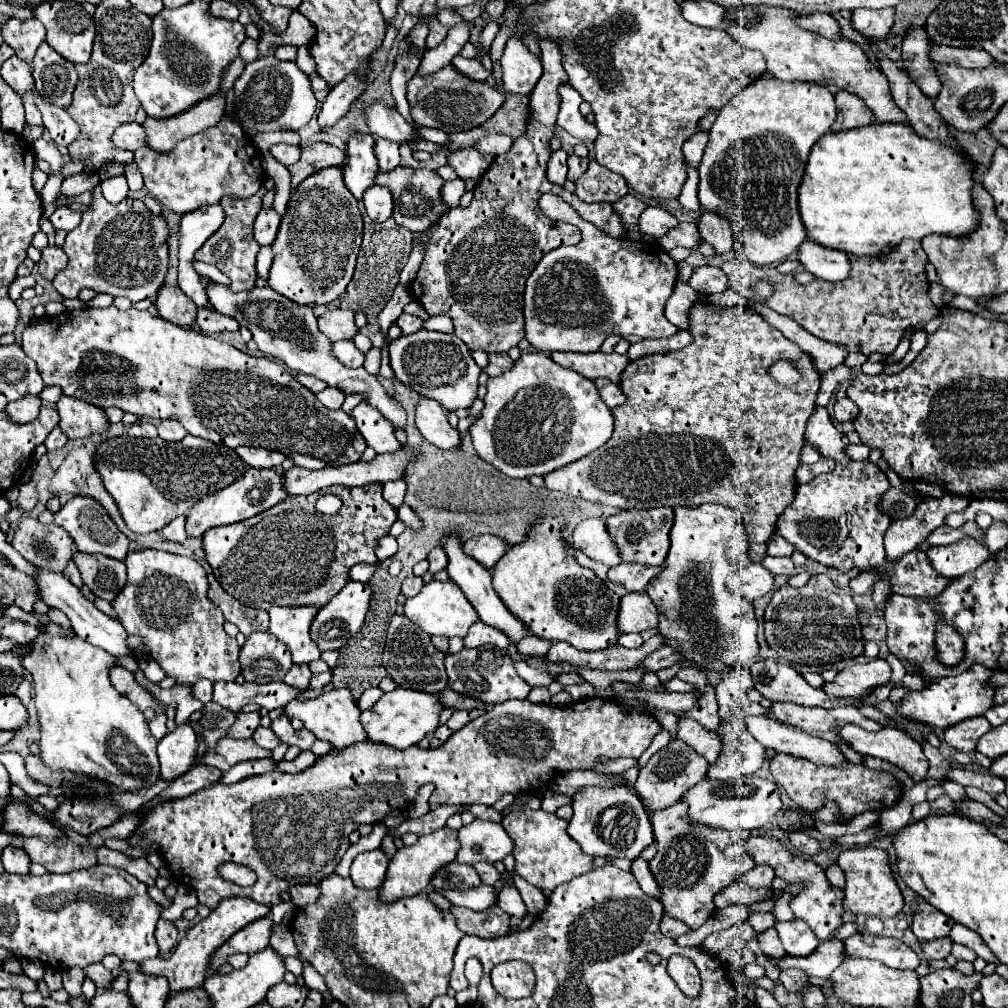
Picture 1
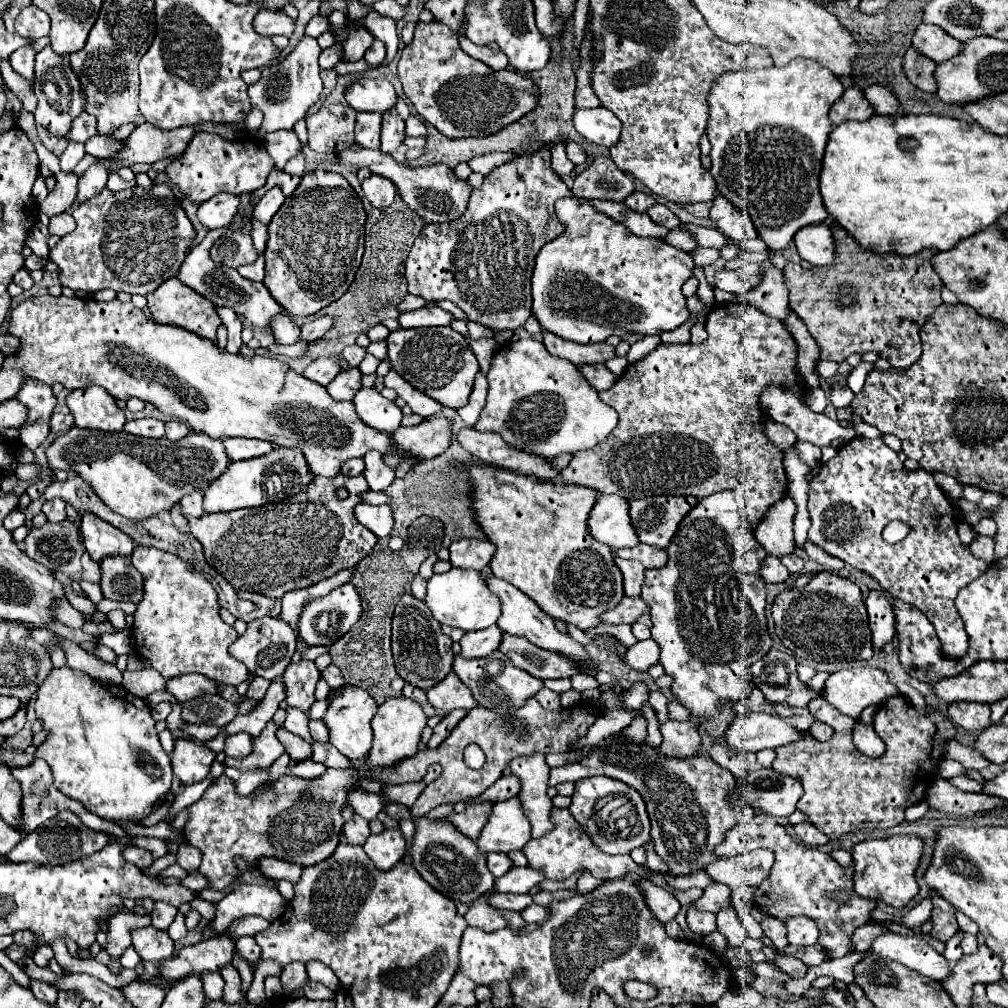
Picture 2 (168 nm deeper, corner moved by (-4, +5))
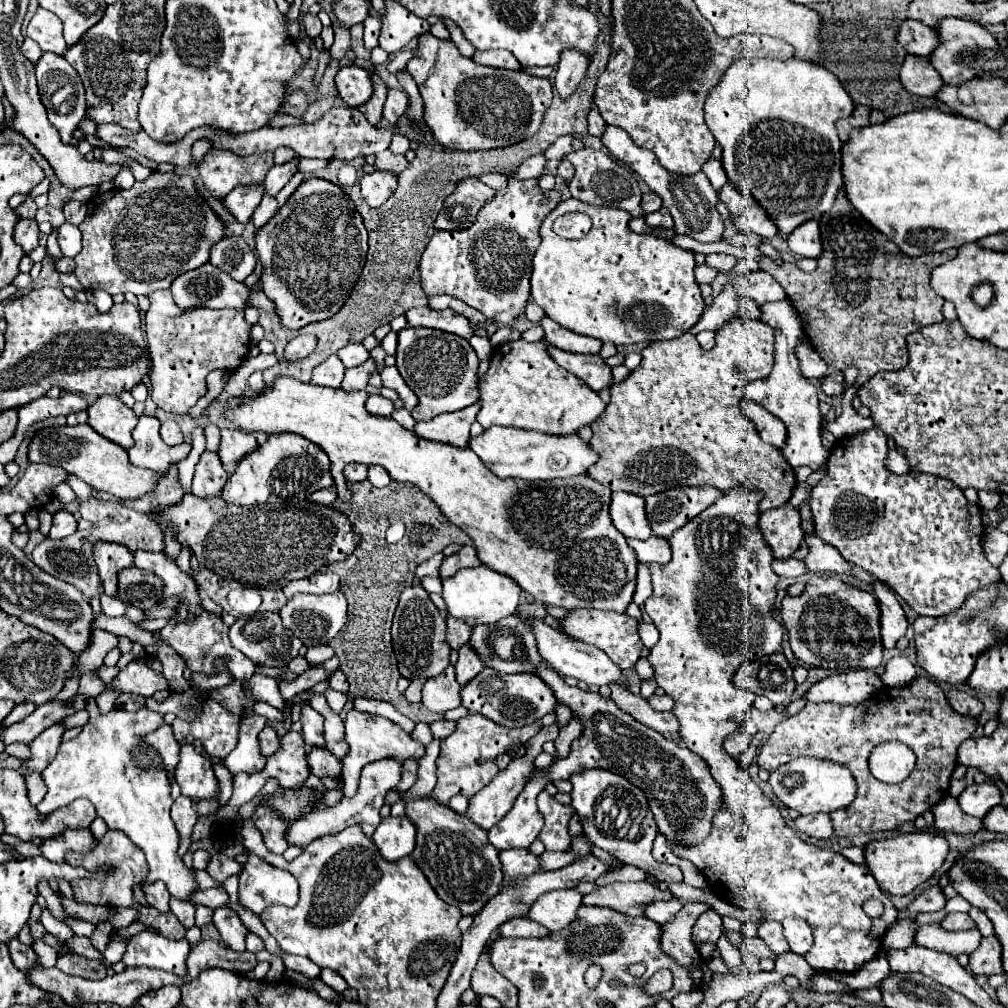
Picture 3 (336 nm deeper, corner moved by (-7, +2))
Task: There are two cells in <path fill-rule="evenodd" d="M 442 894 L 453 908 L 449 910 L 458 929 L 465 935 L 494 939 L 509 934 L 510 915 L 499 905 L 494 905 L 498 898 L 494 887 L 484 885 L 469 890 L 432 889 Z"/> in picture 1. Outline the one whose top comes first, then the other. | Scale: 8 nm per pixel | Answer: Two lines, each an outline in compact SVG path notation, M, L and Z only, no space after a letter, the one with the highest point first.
M484 885L471 888L469 890L443 890L432 889L438 894L442 894L452 906L464 907L470 910L483 911L495 904L498 898L497 891L494 887Z
M493 905L483 911L453 906L449 912L453 914L458 929L465 935L494 939L509 934L510 915L506 914L499 905Z

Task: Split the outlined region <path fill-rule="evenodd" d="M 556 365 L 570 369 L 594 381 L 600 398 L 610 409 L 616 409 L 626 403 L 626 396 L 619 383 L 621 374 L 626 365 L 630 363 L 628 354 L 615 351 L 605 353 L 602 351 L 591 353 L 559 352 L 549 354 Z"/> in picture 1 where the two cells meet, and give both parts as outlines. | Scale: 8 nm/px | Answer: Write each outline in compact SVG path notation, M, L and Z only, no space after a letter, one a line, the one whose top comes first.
M602 351L591 353L559 352L549 354L556 365L570 369L590 380L606 378L608 381L619 384L621 374L626 365L630 363L628 354L620 354L615 351L605 353Z
M597 378L594 385L600 393L600 398L610 409L616 409L626 403L626 396L622 392L620 385L615 382L608 381L606 378Z

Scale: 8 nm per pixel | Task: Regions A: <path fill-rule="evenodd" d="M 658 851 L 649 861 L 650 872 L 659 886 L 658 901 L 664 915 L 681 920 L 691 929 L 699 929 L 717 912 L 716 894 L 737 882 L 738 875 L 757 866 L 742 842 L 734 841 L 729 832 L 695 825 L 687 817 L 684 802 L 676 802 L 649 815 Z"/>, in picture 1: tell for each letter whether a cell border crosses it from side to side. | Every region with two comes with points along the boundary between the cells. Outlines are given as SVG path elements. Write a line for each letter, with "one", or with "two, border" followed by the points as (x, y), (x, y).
A: one

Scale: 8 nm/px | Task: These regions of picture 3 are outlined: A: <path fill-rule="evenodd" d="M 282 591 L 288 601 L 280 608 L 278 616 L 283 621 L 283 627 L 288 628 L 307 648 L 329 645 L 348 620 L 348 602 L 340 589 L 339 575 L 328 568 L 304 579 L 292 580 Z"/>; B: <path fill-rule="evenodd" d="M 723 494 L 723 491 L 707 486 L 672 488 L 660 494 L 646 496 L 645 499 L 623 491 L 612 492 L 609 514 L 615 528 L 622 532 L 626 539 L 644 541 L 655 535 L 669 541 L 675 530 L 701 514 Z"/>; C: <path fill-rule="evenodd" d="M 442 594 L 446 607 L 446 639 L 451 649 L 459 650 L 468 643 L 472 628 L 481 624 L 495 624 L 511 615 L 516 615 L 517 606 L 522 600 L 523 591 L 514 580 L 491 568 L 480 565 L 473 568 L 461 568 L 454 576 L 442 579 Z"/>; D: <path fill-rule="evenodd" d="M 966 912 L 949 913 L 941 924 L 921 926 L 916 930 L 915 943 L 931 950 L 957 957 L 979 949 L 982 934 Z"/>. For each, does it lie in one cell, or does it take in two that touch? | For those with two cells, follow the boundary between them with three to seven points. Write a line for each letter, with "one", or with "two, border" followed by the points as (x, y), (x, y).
A: two, border (340, 589), (321, 594), (297, 592), (288, 599)
B: two, border (645, 499), (644, 512), (650, 529), (654, 534)
C: two, border (446, 617), (452, 616), (461, 619), (471, 629)
D: two, border (939, 925), (948, 931), (976, 927)

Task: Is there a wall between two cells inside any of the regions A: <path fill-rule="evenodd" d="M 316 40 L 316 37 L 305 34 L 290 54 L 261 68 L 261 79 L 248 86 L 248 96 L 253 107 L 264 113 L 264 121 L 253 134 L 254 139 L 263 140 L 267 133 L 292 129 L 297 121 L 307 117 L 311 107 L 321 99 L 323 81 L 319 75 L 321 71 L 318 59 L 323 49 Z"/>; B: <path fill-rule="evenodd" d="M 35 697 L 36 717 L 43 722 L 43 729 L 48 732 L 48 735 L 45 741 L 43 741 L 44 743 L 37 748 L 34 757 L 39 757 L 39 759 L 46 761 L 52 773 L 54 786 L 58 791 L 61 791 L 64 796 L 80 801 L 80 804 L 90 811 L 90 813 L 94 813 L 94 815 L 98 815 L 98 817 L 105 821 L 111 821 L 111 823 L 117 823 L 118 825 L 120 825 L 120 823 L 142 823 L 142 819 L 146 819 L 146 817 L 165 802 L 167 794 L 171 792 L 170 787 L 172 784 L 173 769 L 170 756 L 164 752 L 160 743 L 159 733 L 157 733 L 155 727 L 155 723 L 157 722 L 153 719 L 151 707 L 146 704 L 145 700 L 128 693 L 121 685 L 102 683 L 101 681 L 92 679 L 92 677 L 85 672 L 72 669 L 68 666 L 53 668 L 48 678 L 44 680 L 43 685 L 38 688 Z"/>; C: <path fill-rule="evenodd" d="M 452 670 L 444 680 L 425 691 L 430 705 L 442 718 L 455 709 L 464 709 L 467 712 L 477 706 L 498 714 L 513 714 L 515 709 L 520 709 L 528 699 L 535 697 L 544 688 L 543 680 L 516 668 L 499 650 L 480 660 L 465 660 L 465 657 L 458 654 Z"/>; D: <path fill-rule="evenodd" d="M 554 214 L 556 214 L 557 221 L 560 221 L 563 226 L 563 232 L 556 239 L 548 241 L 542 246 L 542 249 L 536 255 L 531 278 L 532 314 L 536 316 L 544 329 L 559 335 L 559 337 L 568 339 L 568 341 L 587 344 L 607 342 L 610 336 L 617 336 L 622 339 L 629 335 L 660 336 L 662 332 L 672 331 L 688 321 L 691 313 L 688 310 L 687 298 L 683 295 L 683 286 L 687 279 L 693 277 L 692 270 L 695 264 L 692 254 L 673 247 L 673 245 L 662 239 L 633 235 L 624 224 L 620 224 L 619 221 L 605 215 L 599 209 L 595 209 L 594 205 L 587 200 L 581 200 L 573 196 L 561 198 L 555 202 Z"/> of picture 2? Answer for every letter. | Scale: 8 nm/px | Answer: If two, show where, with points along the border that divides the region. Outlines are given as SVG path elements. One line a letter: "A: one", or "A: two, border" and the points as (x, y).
A: one
B: one
C: two, border (453, 670), (459, 680), (470, 691), (477, 705)
D: one

